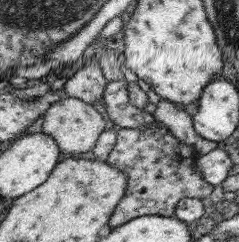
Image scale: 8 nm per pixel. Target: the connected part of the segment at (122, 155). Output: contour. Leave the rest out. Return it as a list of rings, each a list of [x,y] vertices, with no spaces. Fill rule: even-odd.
[[[150,120],[151,126],[147,130],[140,131],[130,128],[119,129],[115,133],[115,143],[112,150],[105,158],[105,162],[110,167],[118,170],[126,177],[126,190],[122,198],[118,201],[114,214],[108,220],[108,226],[122,226],[124,222],[138,218],[138,216],[158,215],[161,217],[172,217],[174,214],[174,206],[182,198],[201,199],[207,197],[212,190],[212,185],[208,184],[198,172],[194,169],[193,162],[196,159],[196,152],[188,146],[188,144],[180,143],[176,138],[173,138],[167,131],[154,120]]]

